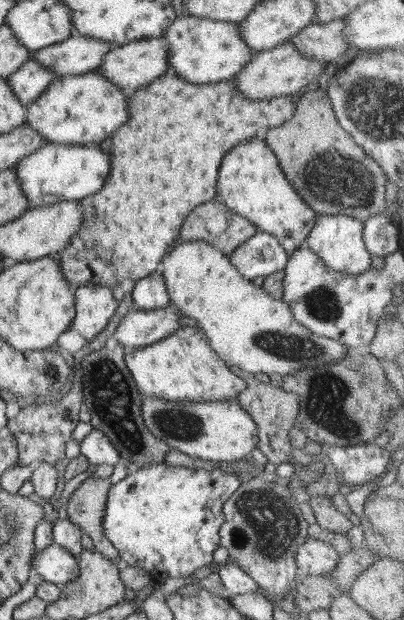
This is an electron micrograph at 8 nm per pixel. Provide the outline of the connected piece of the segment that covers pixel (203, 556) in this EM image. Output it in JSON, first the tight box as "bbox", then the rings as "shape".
{"bbox":[104,462,241,581],"shape":[[[165,462],[156,463],[150,465],[150,467],[142,467],[142,469],[132,468],[128,475],[118,481],[111,484],[108,490],[108,497],[106,502],[106,508],[104,513],[104,535],[110,539],[110,543],[118,550],[121,559],[124,559],[126,564],[130,566],[131,573],[134,573],[138,568],[142,567],[151,575],[158,576],[159,581],[166,579],[165,577],[186,577],[191,576],[196,569],[205,568],[206,566],[214,565],[214,559],[212,555],[216,548],[220,545],[220,528],[224,523],[225,514],[223,508],[225,501],[240,487],[241,477],[234,477],[234,474],[230,475],[230,471],[224,473],[224,469],[215,469],[208,471],[203,468],[187,468],[184,466],[170,466]]]}

